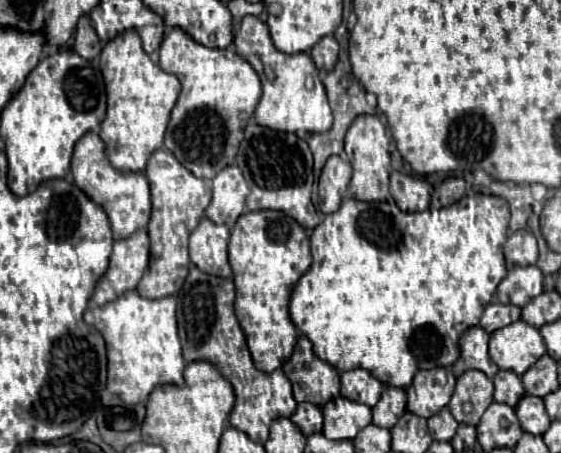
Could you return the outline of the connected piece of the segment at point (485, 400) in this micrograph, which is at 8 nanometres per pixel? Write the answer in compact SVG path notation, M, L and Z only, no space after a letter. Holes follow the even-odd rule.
M470 370L470 372L464 372L458 382L456 382L456 390L454 390L454 396L450 400L450 408L452 408L452 414L458 422L466 422L466 424L472 424L476 426L480 416L484 414L484 410L494 402L494 384L492 380L488 380L484 376L484 372L478 372L478 370ZM470 400L474 404L474 412L470 416L464 416L462 410L458 410L458 414L454 412L454 408L460 408L462 402Z

